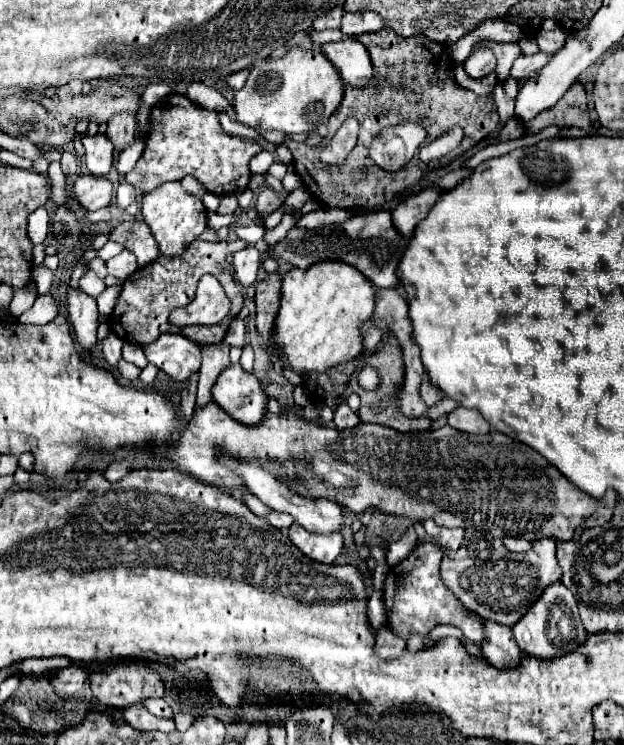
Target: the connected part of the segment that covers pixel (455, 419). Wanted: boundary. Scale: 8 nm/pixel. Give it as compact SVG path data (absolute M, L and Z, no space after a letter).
M458 406L456 410L452 410L448 414L448 424L460 432L468 432L468 434L486 434L490 432L488 422L482 418L482 414L478 410L468 410Z

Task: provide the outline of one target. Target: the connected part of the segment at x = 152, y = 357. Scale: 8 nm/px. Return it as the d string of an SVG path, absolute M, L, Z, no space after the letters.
M182 334L160 336L142 350L150 364L158 366L176 382L186 382L192 372L200 370L200 346Z

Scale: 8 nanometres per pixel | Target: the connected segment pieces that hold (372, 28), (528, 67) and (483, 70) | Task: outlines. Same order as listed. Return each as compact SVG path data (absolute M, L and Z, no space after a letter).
M346 12L340 30L346 36L358 36L364 32L378 32L380 28L384 28L384 24L376 12Z
M536 52L532 56L518 56L512 70L510 70L510 76L516 78L516 80L524 80L524 78L530 78L534 76L534 72L538 72L546 62L548 62L550 54L544 54L544 52Z
M490 48L474 50L464 62L464 70L470 78L482 78L482 76L494 72L494 68L496 68L496 56Z

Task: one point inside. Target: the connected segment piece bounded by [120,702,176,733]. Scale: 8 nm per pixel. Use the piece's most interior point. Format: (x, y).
(140, 719)

